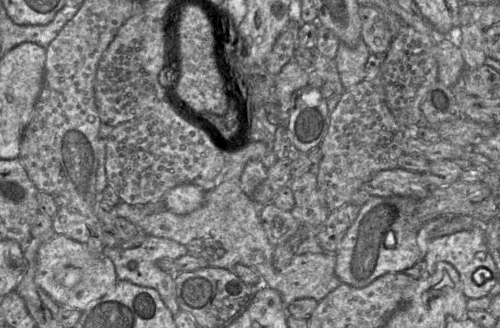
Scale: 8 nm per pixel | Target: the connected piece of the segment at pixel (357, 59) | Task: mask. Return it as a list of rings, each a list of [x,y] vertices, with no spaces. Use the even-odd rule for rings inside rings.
[[[360,36],[355,47],[340,43],[334,59],[345,90],[365,80],[365,64],[371,52]]]

